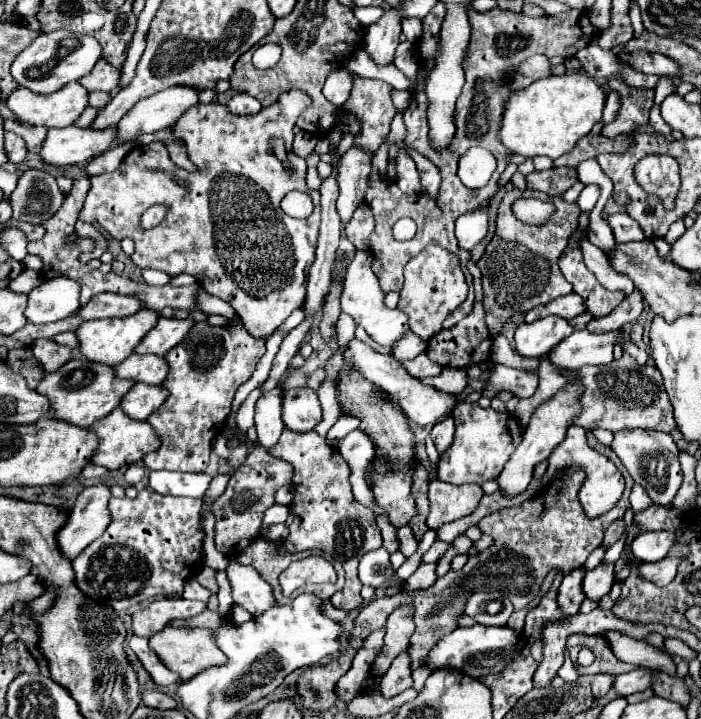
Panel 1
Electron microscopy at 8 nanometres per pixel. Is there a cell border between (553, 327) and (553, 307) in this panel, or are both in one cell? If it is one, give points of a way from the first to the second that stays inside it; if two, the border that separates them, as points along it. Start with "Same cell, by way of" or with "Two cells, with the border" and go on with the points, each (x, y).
Two cells, with the border (525, 323), (535, 322), (535, 320), (552, 315), (557, 315), (570, 321)

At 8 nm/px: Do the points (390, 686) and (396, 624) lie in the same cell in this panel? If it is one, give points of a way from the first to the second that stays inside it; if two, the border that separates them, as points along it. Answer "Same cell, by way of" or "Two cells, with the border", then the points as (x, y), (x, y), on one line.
Two cells, with the border (382, 675), (385, 674), (385, 672), (387, 672), (387, 670), (391, 667), (393, 660), (395, 660), (395, 658), (401, 652), (408, 650)

